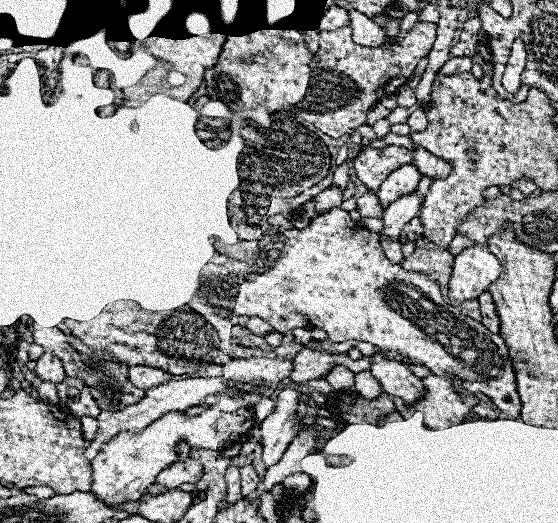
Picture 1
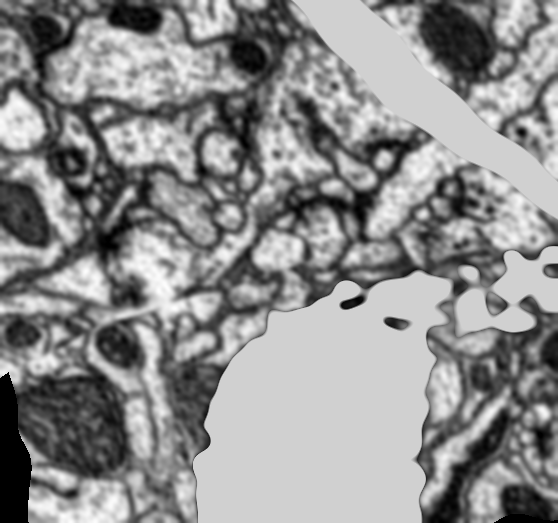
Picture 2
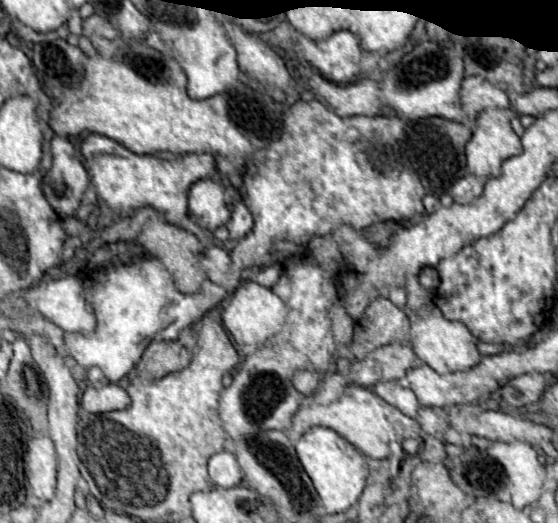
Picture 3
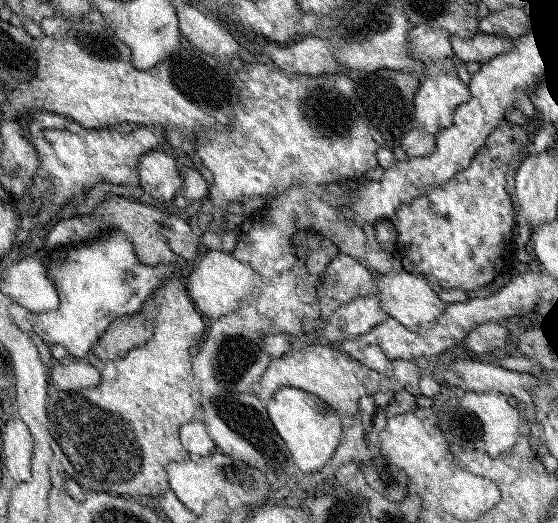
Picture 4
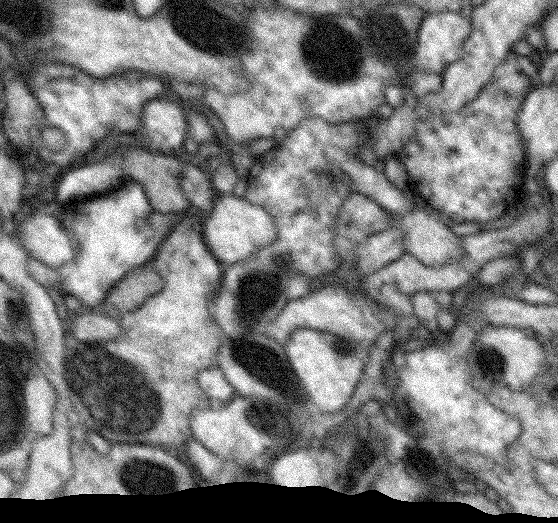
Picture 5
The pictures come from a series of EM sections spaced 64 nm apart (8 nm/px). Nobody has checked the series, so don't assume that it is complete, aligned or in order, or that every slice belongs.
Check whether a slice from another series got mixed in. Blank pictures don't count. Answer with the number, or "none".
1

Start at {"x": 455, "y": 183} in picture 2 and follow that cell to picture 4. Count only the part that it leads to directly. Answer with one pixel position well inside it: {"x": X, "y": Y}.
{"x": 385, "y": 233}

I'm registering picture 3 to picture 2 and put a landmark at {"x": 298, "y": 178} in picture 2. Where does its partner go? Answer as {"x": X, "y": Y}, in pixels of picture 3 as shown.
{"x": 291, "y": 234}

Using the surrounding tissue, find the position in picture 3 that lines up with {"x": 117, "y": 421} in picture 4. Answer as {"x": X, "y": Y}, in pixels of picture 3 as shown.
{"x": 145, "y": 447}

